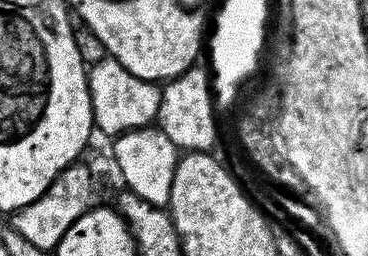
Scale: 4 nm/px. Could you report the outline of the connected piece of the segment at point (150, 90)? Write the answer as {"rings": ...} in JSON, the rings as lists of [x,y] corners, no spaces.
{"rings":[[[107,57],[93,64],[88,71],[88,82],[90,85],[89,110],[94,111],[92,123],[97,130],[99,127],[100,130],[107,131],[110,137],[117,137],[123,131],[149,127],[157,120],[162,91],[151,80],[141,79],[128,73],[128,69],[120,65],[120,61]]]}

